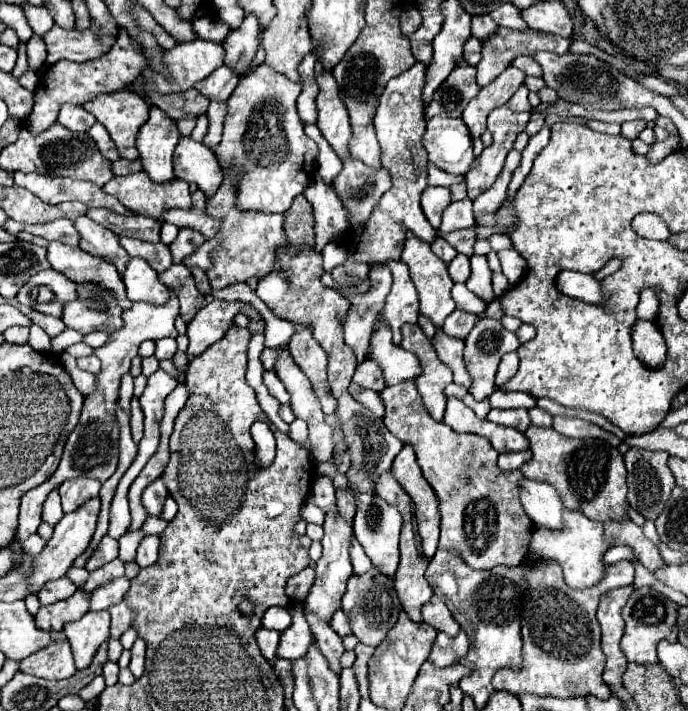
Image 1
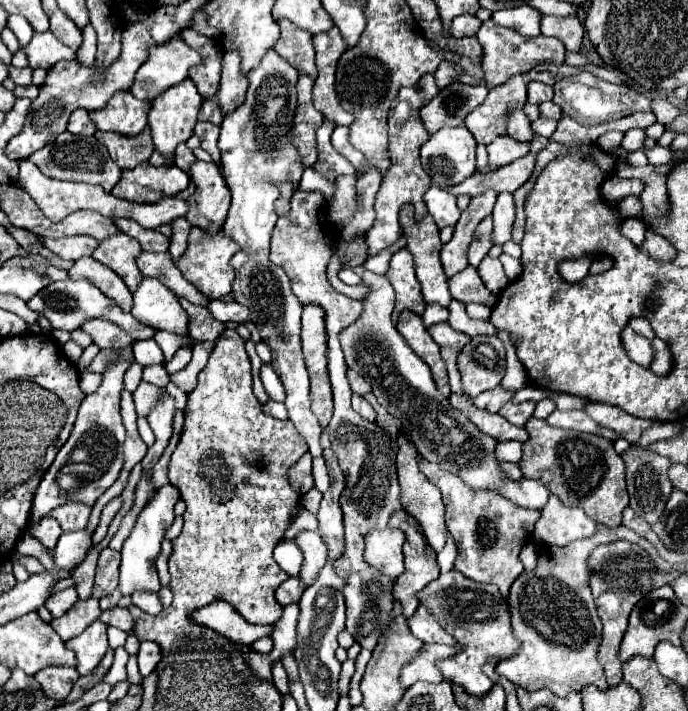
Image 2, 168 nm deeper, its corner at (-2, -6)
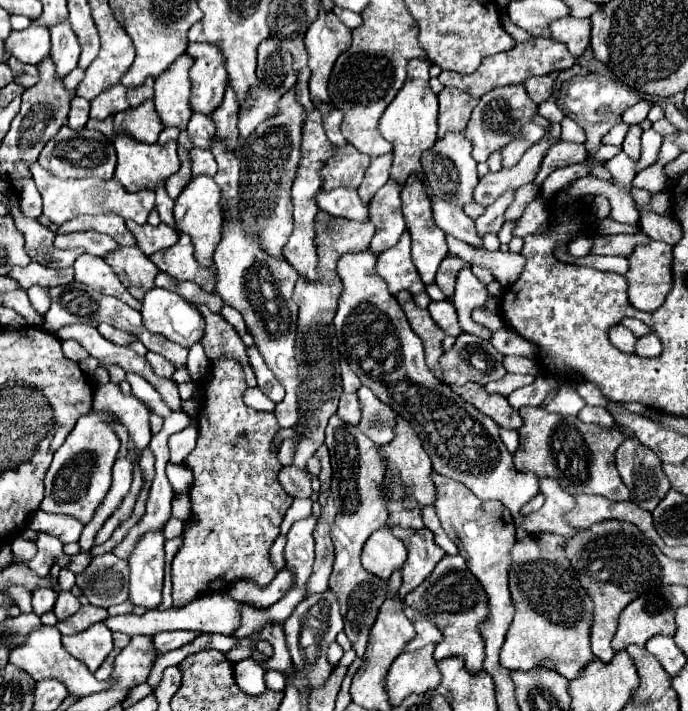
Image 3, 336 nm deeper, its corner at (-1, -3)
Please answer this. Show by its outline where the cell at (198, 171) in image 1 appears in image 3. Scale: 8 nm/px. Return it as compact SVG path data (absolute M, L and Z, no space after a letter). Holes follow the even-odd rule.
M200 175L194 177L184 191L180 193L180 197L176 199L176 207L174 207L174 221L180 233L186 233L192 239L194 245L194 255L196 261L200 261L202 267L212 265L212 253L216 249L216 245L220 243L222 237L222 209L220 209L220 187L214 185L214 179L208 175Z

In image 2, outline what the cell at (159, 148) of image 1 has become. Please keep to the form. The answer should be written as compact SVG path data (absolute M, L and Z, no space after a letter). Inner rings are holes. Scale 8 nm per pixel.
M185 80L185 84L177 84L177 88L171 88L169 92L165 92L165 96L161 96L161 100L153 100L147 120L149 120L155 150L165 158L165 166L173 164L177 144L185 142L193 134L193 126L197 124L201 100L203 98L191 80Z

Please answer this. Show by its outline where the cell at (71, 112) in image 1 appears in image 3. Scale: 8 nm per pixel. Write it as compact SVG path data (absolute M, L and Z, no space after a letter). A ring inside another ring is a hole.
M74 97L72 103L70 103L70 113L68 113L68 125L72 129L82 129L88 121L88 109L90 109L90 103L86 99L80 99L80 97Z

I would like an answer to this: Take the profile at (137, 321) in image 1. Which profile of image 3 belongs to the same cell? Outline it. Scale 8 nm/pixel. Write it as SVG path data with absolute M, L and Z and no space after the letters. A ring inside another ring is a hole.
M90 411L80 417L72 433L66 437L64 445L54 453L54 461L46 471L46 493L40 505L46 513L70 515L84 525L94 517L94 511L104 501L112 483L112 465L120 449L120 439L116 437L112 423L106 421L108 411Z

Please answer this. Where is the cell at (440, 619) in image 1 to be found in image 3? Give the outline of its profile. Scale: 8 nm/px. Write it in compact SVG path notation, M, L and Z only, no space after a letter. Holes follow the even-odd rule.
M404 607L404 613L406 613L406 617L408 617L408 619L414 623L414 627L416 627L416 637L406 643L404 651L418 651L418 649L422 649L424 645L440 643L442 633L440 633L440 631L436 629L436 625L432 625L422 613L416 613L416 611L410 609L410 607Z

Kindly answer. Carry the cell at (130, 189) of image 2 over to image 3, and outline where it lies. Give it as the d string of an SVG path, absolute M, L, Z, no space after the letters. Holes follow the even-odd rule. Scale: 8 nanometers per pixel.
M120 133L114 139L114 147L118 153L118 165L116 165L116 173L114 177L128 189L128 191L140 191L140 189L152 189L156 187L156 183L160 179L168 179L170 175L174 175L180 167L178 161L178 143L176 141L168 141L166 145L146 145L136 141L134 137L130 137L128 133Z

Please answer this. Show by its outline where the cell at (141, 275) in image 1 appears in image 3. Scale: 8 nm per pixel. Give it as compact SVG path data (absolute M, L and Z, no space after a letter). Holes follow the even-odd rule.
M154 287L152 291L146 293L146 297L142 301L142 311L140 313L142 313L144 327L150 333L164 335L172 343L178 343L178 345L184 345L184 347L192 347L204 335L204 317L200 319L198 307L192 305L192 303L188 303L188 301L184 301L178 293Z

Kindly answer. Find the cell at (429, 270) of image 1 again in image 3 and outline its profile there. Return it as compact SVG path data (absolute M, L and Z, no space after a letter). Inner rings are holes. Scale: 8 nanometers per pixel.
M416 173L410 175L408 181L404 183L400 199L402 199L402 213L404 213L404 219L406 219L406 227L408 227L408 231L412 235L412 263L416 265L422 281L426 285L430 285L430 283L434 283L434 275L436 275L436 269L438 269L440 261L448 255L446 233L434 223L434 219L432 219L432 203L430 203L428 191L426 191L426 185L424 185L424 181L420 181L416 177Z

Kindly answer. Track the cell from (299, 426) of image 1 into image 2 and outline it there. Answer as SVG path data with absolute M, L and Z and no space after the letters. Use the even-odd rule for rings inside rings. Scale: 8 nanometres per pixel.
M309 452L301 456L301 460L295 464L293 472L289 472L289 480L293 488L297 488L301 494L309 492L313 488L313 476L311 476L311 456Z

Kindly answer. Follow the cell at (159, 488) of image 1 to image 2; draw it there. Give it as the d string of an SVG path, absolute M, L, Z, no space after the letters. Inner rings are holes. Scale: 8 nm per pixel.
M165 484L163 488L159 488L155 492L155 496L149 500L149 504L141 510L133 532L129 534L129 538L125 540L123 550L121 550L121 556L123 556L123 560L121 560L121 578L119 578L121 594L133 594L135 590L151 590L151 592L159 590L155 558L157 558L157 552L161 548L161 540L165 536L165 530L173 522L173 506L175 506L177 500L179 500L177 488L173 488L171 484Z

